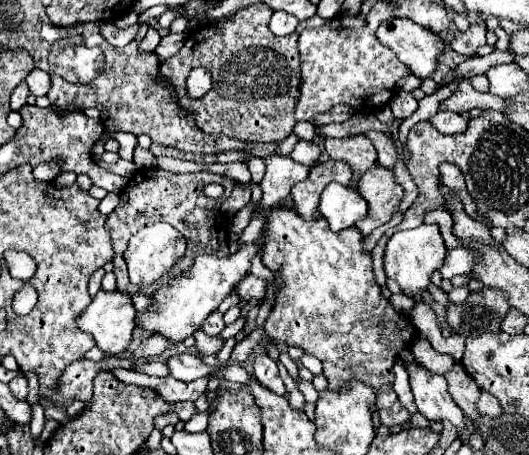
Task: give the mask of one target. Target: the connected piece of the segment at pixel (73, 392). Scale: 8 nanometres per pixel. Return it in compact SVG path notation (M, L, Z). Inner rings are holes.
M105 356L99 362L93 360L77 360L65 368L65 372L59 376L57 392L51 396L45 396L51 404L67 404L69 400L81 400L87 402L93 392L93 378L99 372L113 372L115 368L135 370L135 364L131 358L117 358L117 356Z

